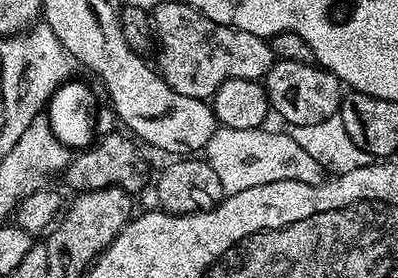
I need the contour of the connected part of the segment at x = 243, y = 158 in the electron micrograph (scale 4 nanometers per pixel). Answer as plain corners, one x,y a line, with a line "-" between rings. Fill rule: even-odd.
218,127
205,145
203,157
215,167
215,175
219,175
219,183
223,183
226,194
247,191
247,187
259,187
263,183
298,181
322,185
327,179
326,169
295,143
289,131
272,133
269,127
247,131

